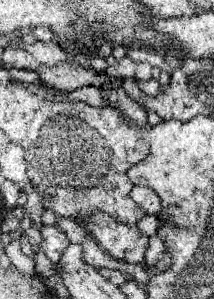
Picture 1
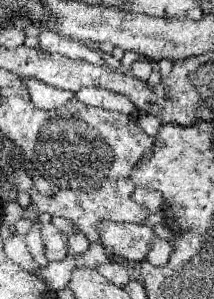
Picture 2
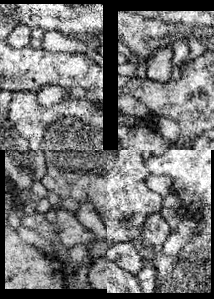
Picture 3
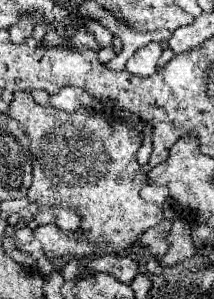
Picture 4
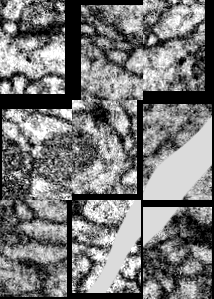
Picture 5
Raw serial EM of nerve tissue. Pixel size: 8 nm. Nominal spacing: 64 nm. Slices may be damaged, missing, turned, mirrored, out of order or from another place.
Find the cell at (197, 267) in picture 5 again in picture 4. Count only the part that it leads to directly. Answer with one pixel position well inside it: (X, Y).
(181, 237)

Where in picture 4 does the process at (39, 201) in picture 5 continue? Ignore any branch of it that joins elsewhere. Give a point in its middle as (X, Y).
(68, 221)

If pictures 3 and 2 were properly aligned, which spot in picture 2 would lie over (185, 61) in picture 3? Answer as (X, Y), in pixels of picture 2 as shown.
(167, 57)

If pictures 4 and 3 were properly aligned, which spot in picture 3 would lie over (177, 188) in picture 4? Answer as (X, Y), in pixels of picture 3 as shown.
(184, 175)

